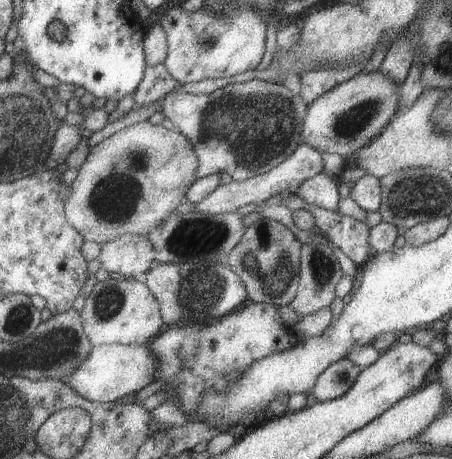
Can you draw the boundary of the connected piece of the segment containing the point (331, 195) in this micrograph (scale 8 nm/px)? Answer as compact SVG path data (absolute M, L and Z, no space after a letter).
M324 171L299 184L294 193L308 205L316 205L329 211L337 211L341 195L339 183Z

